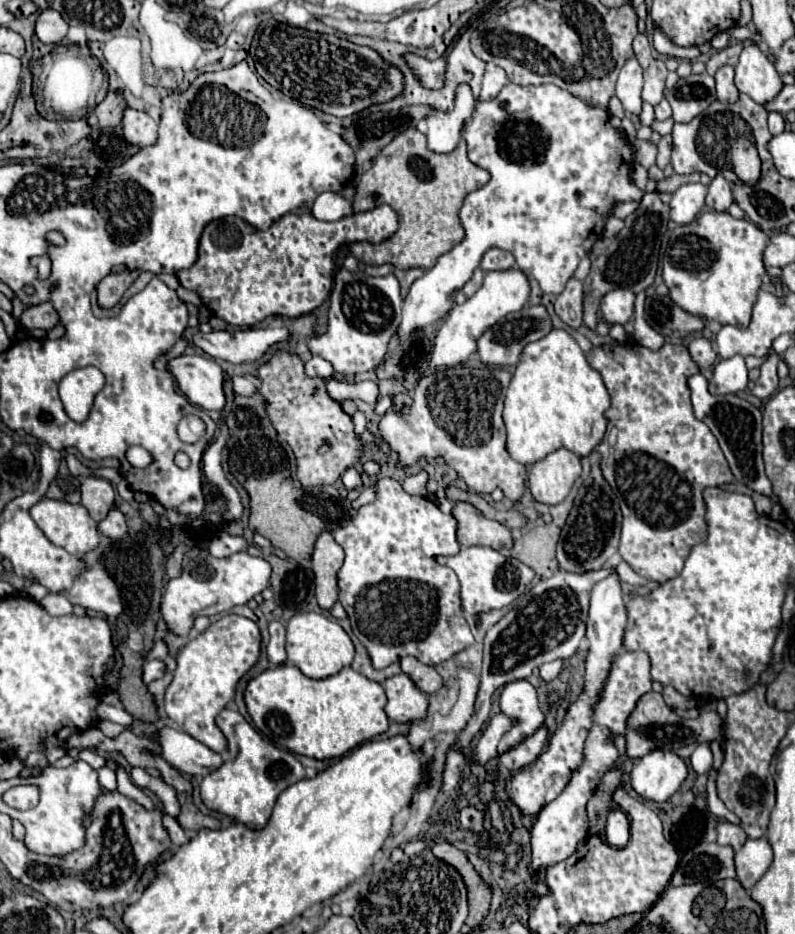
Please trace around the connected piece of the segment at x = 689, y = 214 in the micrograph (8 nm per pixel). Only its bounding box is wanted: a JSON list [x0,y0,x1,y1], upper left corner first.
[671,184,707,224]

